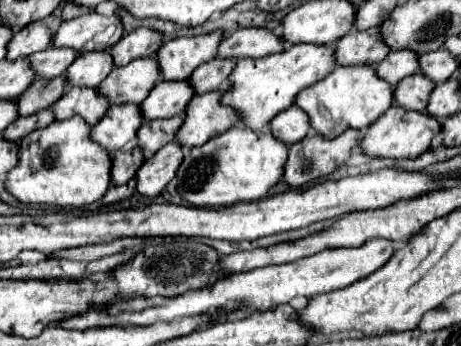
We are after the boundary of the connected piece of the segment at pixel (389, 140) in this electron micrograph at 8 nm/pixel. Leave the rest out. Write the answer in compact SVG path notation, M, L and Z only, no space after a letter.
M392 105L374 125L364 131L360 151L372 157L392 157L392 159L414 159L430 149L432 139L442 131L438 119L428 113L418 113L404 109L400 105Z

